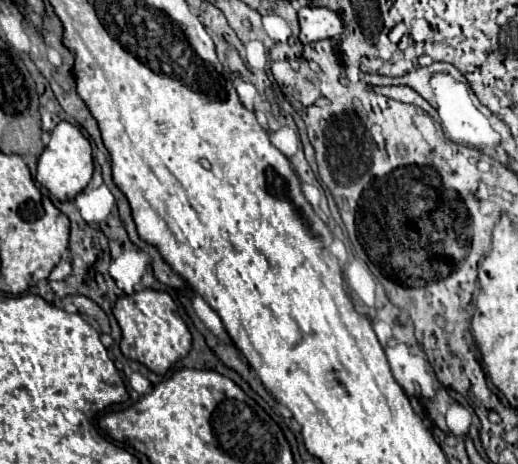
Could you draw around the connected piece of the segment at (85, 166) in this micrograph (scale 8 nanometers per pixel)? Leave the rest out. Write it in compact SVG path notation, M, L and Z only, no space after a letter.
M60 122L52 130L52 140L38 160L36 180L44 188L48 188L48 192L54 194L60 202L64 202L64 200L76 198L76 194L80 194L88 186L88 182L92 180L92 170L94 170L92 146L90 146L88 138L74 124Z

